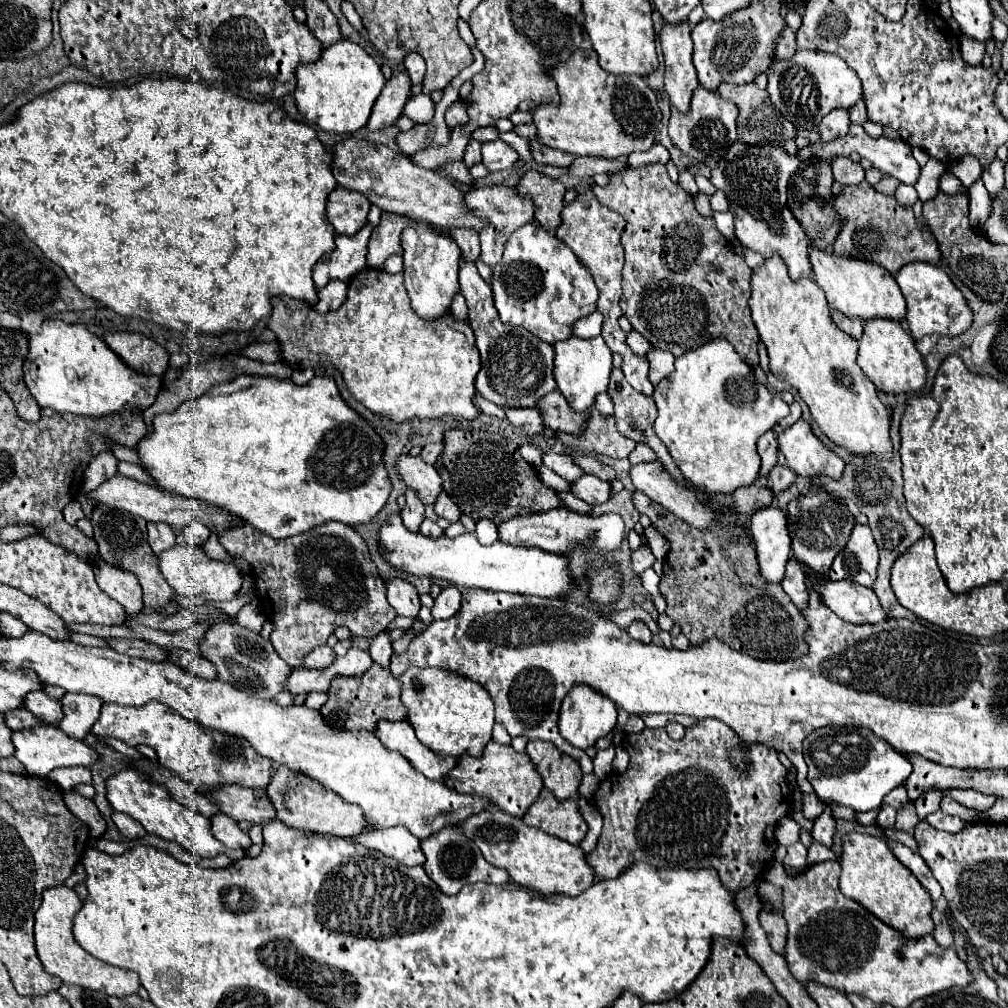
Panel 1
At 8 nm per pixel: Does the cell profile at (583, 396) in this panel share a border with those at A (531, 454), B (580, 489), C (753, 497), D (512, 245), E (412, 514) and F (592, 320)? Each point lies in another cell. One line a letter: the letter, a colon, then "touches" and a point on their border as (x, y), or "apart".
A: apart
B: apart
C: apart
D: touches (562, 339)
E: apart
F: touches (586, 337)

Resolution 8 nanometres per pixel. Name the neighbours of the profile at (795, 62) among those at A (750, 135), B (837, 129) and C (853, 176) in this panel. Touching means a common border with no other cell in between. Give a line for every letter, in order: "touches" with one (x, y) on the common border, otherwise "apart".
A: touches (775, 106)
B: touches (829, 112)
C: apart

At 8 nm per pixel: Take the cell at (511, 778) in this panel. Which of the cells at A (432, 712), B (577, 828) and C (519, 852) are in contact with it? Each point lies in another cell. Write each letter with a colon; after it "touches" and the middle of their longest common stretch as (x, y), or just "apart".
A: touches (474, 755)
B: touches (532, 803)
C: touches (507, 812)

